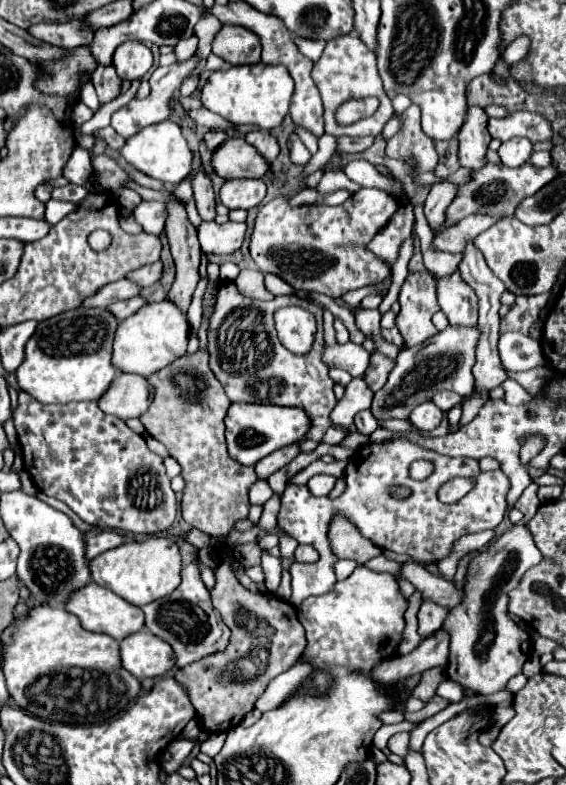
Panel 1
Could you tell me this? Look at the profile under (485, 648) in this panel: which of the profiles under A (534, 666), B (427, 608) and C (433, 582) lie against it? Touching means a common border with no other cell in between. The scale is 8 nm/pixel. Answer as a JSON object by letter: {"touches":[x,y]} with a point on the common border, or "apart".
{"A":{"touches":[525,662]},"B":{"touches":[444,619]},"C":{"touches":[457,602]}}

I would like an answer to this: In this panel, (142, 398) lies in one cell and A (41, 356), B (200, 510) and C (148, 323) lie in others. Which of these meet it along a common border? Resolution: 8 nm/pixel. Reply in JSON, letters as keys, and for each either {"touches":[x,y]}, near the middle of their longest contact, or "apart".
{"A":{"touches":[110,386]},"B":{"touches":[153,396]},"C":{"touches":[135,373]}}

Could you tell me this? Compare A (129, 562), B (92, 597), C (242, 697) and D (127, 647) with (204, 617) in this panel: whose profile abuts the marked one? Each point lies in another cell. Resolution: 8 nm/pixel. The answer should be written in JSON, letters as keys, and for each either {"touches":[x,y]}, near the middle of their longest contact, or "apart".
{"A":{"touches":[170,593]},"B":{"touches":[144,618]},"C":{"touches":[224,624]},"D":{"touches":[166,642]}}

